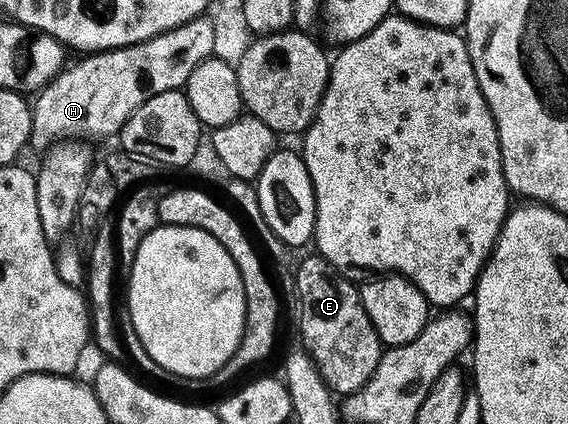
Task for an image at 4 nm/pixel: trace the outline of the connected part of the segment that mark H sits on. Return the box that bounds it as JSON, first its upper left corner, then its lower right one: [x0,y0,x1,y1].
[30,16,213,151]

